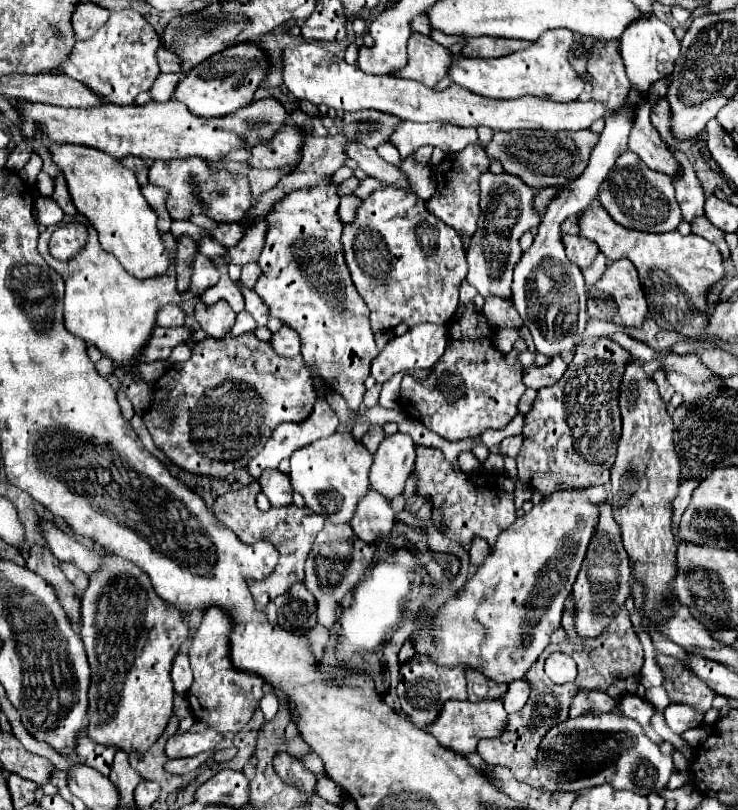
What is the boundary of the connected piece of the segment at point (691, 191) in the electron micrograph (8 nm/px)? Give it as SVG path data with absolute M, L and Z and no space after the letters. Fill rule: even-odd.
M671 151L673 157L677 159L679 163L679 173L677 173L677 179L673 179L673 185L675 185L675 191L677 191L677 201L681 205L681 211L683 211L683 219L687 223L693 221L693 217L701 215L703 213L703 203L705 203L705 193L703 193L703 187L693 171L693 165L689 163L687 155L683 151Z

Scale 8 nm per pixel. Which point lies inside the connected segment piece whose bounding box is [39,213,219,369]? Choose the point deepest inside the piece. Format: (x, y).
(104, 305)

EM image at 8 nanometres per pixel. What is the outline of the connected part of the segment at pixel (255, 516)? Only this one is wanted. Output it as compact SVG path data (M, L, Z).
M253 481L239 491L229 491L225 495L219 495L217 501L215 501L213 513L223 525L233 529L241 541L245 541L245 543L269 541L281 553L281 561L277 563L277 569L265 581L249 585L257 605L265 609L275 597L283 595L293 583L303 581L303 565L307 561L307 555L313 547L317 533L323 529L325 519L321 519L309 507L297 507L293 503L285 505L285 507L271 507L269 511L259 511L257 505L255 505L257 493L259 493L259 483Z

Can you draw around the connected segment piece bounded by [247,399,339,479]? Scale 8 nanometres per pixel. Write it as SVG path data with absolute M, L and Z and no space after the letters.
M317 399L313 413L305 421L283 423L273 431L273 435L265 443L267 453L259 451L247 463L249 475L253 479L259 479L263 469L279 467L279 463L283 459L289 459L293 455L293 451L297 451L297 449L301 449L317 439L333 435L337 429L337 423L339 423L339 419L337 419L335 411L323 399Z

